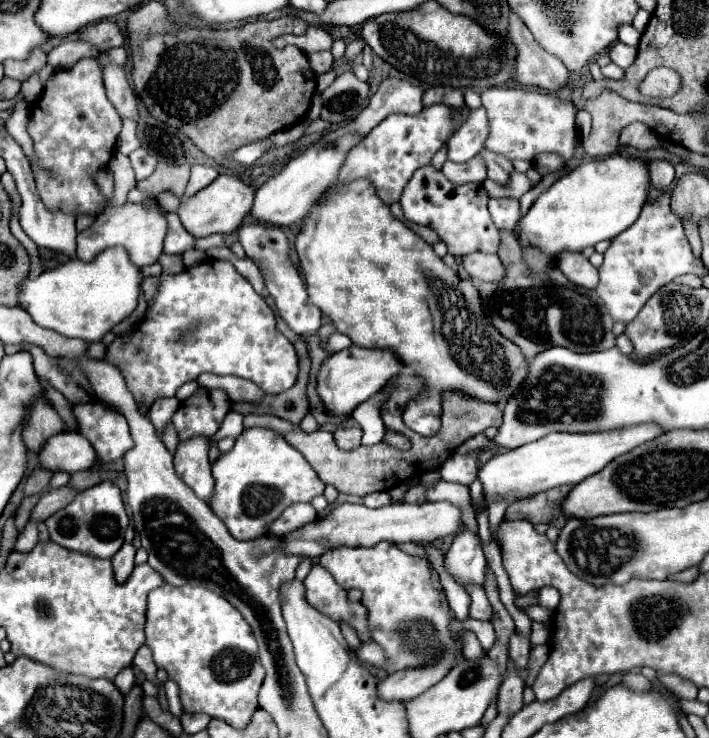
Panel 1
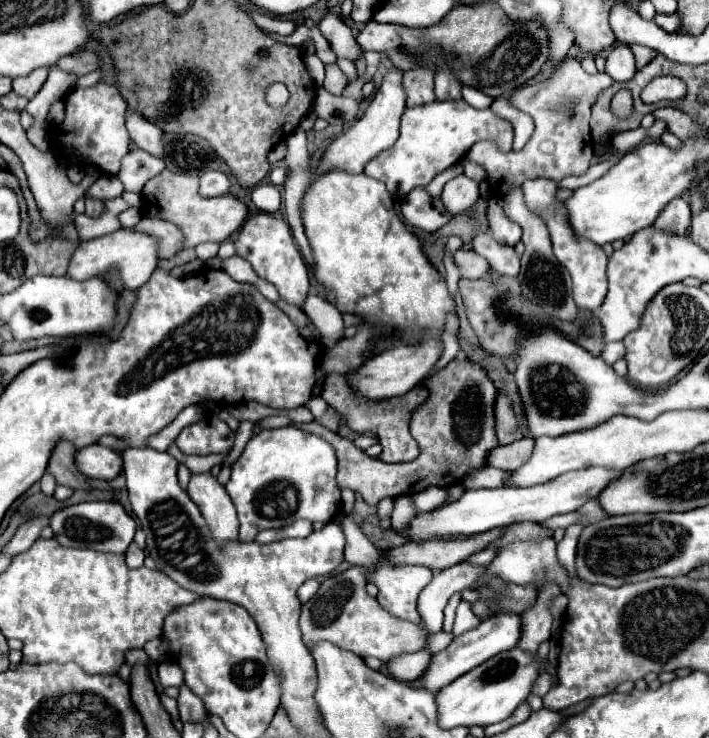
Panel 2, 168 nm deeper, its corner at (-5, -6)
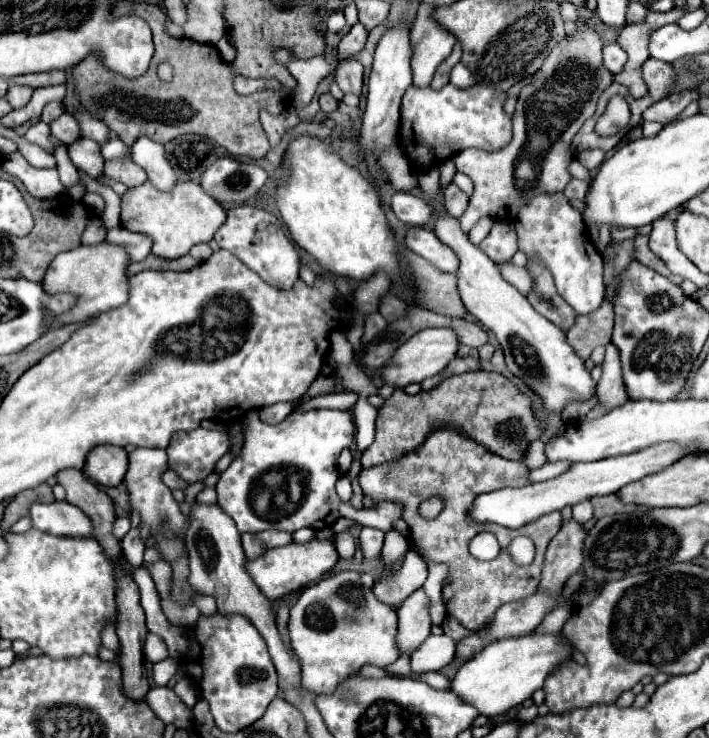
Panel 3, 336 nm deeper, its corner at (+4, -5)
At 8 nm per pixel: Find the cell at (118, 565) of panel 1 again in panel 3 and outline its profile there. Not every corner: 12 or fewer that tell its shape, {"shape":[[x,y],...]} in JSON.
{"shape":[[130,529],[120,541],[126,561],[144,563],[144,541],[138,529]]}

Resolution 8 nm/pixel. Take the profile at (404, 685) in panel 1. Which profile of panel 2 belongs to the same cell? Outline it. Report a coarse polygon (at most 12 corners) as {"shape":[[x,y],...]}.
{"shape":[[493,614],[453,638],[419,678],[439,692],[521,638],[519,614]]}

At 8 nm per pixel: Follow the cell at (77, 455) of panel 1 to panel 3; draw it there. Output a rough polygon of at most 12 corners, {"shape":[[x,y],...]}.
{"shape":[[100,445],[88,453],[82,473],[100,485],[124,479],[128,453]]}

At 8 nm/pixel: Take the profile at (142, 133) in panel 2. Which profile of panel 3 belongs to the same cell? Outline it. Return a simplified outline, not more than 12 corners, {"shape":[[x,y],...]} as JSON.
{"shape":[[148,137],[132,145],[132,161],[162,191],[176,175],[164,147]]}

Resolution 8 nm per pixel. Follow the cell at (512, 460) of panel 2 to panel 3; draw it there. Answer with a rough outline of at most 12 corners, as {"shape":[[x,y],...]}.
{"shape":[[532,441],[524,453],[522,463],[528,469],[546,463],[544,443]]}

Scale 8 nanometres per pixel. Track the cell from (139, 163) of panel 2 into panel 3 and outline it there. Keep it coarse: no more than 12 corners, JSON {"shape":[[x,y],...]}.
{"shape":[[112,137],[102,147],[106,161],[128,157],[128,145]]}

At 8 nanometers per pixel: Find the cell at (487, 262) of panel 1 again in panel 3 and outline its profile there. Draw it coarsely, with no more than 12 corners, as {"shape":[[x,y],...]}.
{"shape":[[408,229],[406,245],[440,271],[458,271],[458,257],[432,229]]}

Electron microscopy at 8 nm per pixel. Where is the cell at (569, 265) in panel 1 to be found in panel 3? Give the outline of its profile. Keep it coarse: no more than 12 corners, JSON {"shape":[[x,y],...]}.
{"shape":[[564,193],[516,219],[520,251],[544,261],[576,313],[604,301],[604,261]]}

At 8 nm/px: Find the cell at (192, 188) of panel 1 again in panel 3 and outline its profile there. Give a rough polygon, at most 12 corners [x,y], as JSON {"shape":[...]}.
{"shape":[[222,157],[200,185],[218,203],[242,205],[268,175]]}

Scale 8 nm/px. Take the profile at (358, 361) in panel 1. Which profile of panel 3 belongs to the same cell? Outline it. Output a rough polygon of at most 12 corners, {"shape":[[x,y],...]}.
{"shape":[[422,329],[382,367],[384,385],[404,389],[456,357],[452,329]]}

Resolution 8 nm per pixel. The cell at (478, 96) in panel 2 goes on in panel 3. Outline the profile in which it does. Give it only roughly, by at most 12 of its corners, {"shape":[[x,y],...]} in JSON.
{"shape":[[462,63],[452,69],[450,83],[470,89],[474,81]]}

